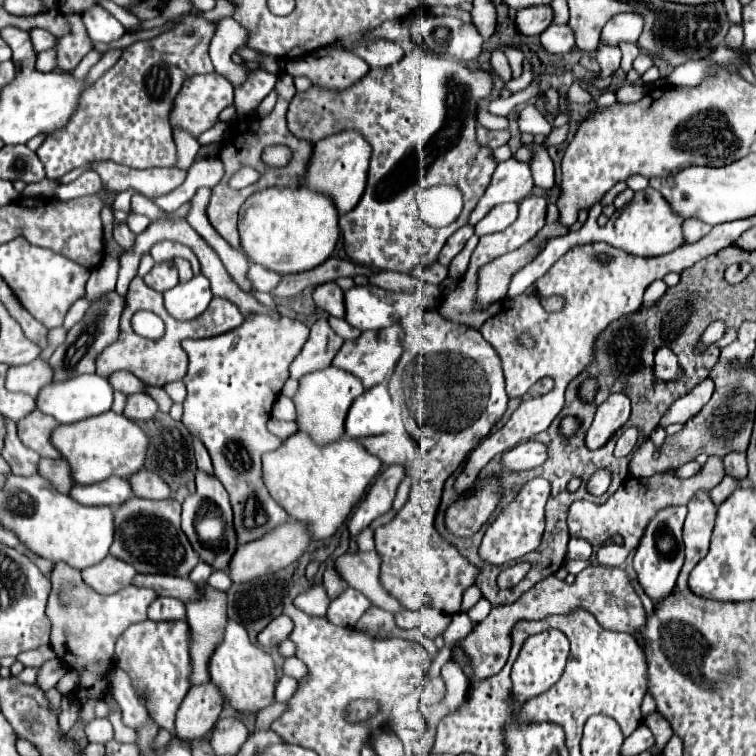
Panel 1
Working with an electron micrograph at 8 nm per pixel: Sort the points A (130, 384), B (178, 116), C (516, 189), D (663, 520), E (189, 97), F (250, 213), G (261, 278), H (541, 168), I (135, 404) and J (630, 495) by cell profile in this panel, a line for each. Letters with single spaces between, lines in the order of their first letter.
A
B E
C
D
F
G
H
I
J

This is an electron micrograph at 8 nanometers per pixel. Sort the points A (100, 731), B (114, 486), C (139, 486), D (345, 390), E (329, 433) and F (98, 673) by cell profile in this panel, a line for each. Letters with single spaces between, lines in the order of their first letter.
A
B
C
D E
F

